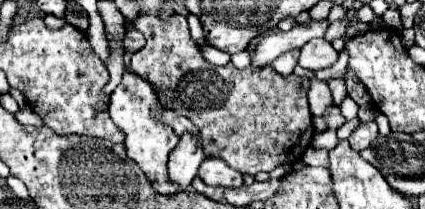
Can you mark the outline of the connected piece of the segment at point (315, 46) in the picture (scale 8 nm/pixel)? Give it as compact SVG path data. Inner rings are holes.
M318 38L318 40L310 40L306 46L302 46L298 64L308 70L320 70L320 68L332 66L336 62L336 58L338 58L338 52L332 48L332 44L326 42L324 38Z

